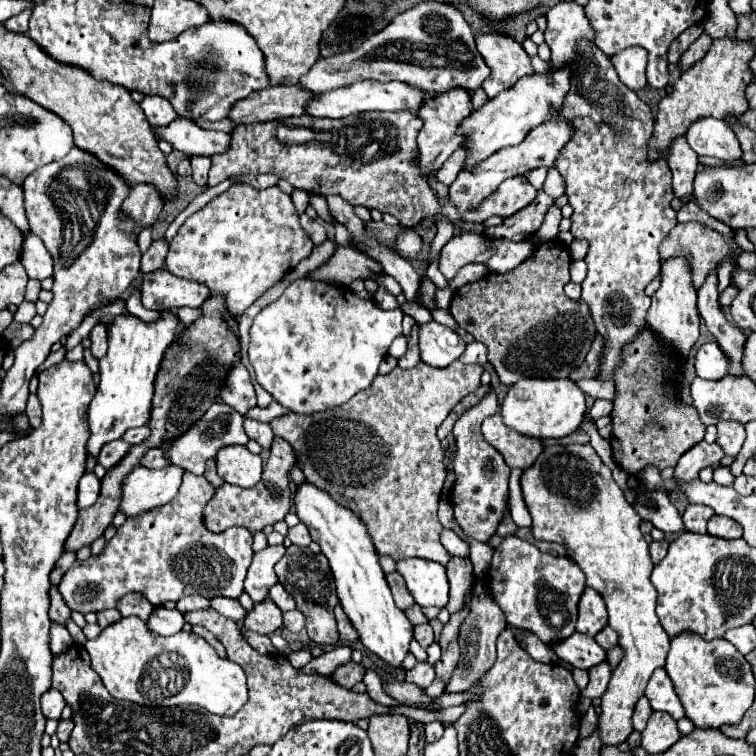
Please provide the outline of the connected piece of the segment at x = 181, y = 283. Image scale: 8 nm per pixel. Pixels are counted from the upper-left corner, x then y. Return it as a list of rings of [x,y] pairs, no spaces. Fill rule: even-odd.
[[[167,269],[153,271],[143,277],[141,303],[153,311],[171,311],[179,307],[201,307],[209,299],[209,291],[201,283],[179,279]]]

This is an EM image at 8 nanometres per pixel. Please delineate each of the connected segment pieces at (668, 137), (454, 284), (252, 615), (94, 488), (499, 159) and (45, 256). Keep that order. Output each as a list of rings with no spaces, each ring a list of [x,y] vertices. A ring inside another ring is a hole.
[[[715,39],[707,51],[707,55],[697,61],[679,81],[673,85],[673,91],[659,103],[659,113],[655,117],[655,135],[651,137],[651,151],[649,159],[667,159],[671,155],[671,143],[677,137],[687,133],[687,127],[695,119],[701,117],[739,117],[747,111],[745,87],[751,83],[753,73],[749,71],[749,61],[755,55],[755,47],[745,41],[731,41],[731,39]]]
[[[471,263],[471,265],[465,265],[459,269],[459,273],[455,275],[455,279],[449,281],[449,289],[451,291],[457,291],[459,287],[467,285],[467,283],[475,283],[479,279],[483,279],[487,275],[487,267],[485,265],[479,265],[479,263]]]
[[[265,599],[263,603],[257,603],[247,617],[243,619],[243,625],[249,631],[257,631],[261,635],[271,635],[283,625],[283,613],[281,609],[273,603],[273,599]]]
[[[85,473],[79,481],[79,509],[91,507],[99,497],[99,489],[101,489],[101,481],[97,479],[97,475]]]
[[[563,117],[557,119],[557,121],[551,119],[551,121],[547,121],[547,123],[531,129],[529,135],[527,135],[527,139],[523,143],[497,151],[495,155],[491,155],[489,159],[481,161],[471,171],[461,171],[459,177],[453,181],[453,185],[449,187],[449,199],[455,203],[455,207],[459,211],[467,213],[475,205],[479,205],[483,199],[487,199],[505,179],[515,177],[515,175],[525,175],[527,171],[537,169],[537,167],[547,167],[547,169],[553,167],[555,161],[557,161],[557,157],[559,157],[559,151],[571,139],[571,135],[573,135],[573,127]]]
[[[33,233],[27,235],[23,253],[21,253],[21,263],[31,279],[43,281],[47,277],[53,277],[53,259],[51,253],[45,249],[43,241],[35,237]]]

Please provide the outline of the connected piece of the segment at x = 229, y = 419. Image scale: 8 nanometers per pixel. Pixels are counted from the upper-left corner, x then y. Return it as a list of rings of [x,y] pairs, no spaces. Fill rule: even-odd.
[[[215,403],[207,409],[203,419],[199,419],[199,423],[193,423],[193,427],[187,433],[175,437],[173,441],[161,443],[161,451],[167,451],[167,459],[171,459],[171,465],[183,467],[185,471],[191,471],[195,475],[203,475],[205,463],[213,459],[221,447],[237,445],[237,443],[247,445],[247,441],[249,437],[243,431],[243,417],[235,413],[231,407],[225,407],[223,403]]]

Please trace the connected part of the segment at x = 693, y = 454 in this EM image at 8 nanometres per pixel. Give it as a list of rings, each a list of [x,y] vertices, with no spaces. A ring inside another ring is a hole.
[[[699,441],[695,447],[691,447],[687,453],[683,453],[679,463],[675,465],[673,477],[679,479],[679,483],[691,481],[699,475],[699,471],[703,467],[715,467],[715,465],[719,465],[721,459],[723,459],[723,449],[717,443],[709,445],[705,441]]]

